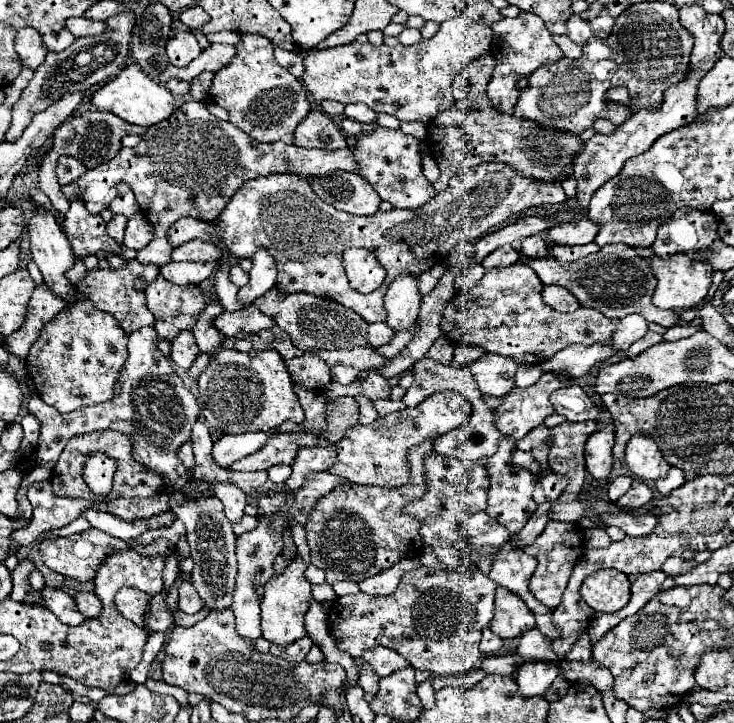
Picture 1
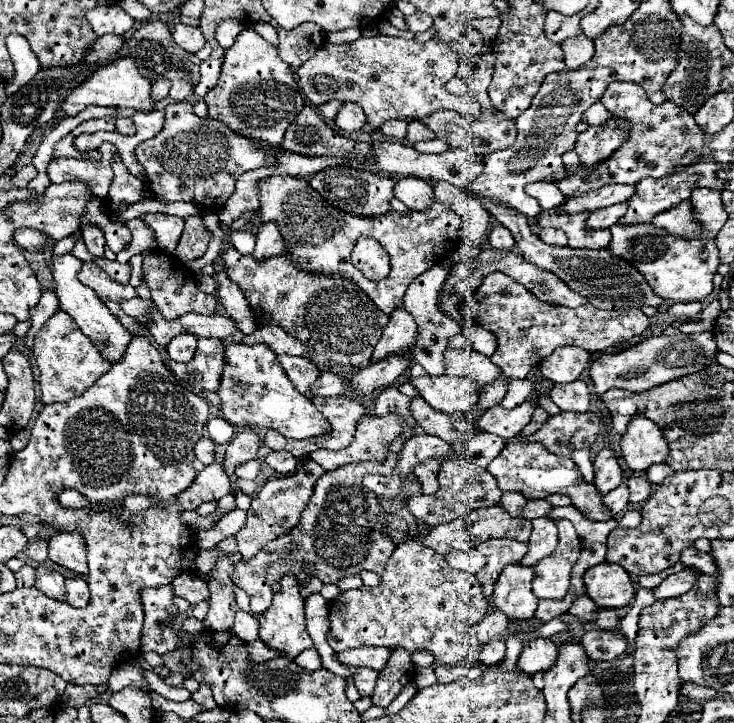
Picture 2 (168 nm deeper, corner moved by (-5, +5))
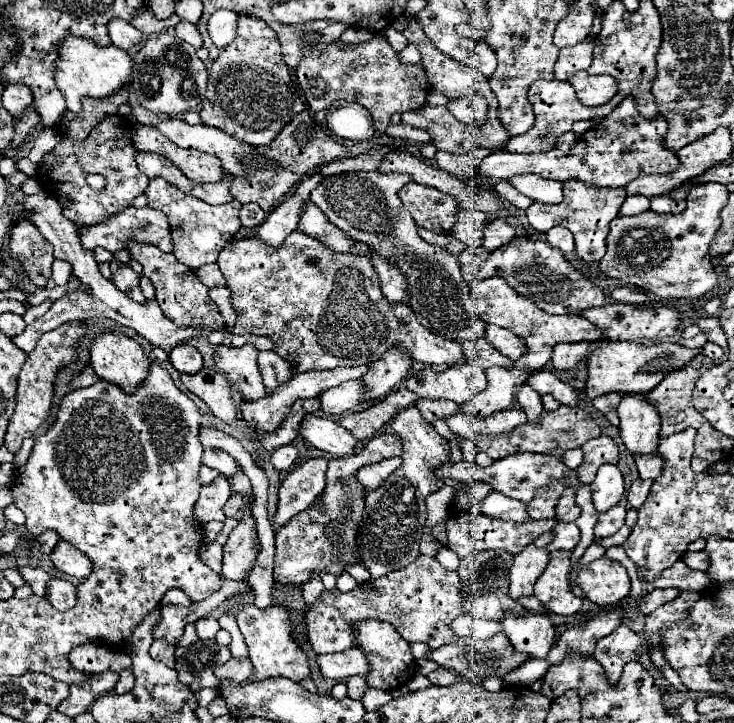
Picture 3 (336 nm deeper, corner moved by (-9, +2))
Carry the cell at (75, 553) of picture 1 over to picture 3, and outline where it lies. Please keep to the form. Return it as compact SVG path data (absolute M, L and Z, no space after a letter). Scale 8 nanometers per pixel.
M58 541L54 551L50 553L52 563L66 575L72 575L76 579L86 579L92 573L92 563L88 555L84 555L80 549L76 549L68 541Z

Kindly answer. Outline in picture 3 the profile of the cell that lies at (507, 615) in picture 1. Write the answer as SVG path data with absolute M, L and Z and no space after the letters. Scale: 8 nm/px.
M528 545L522 553L518 553L510 567L510 597L518 599L522 595L532 595L532 587L536 579L542 575L550 561L550 553L546 547Z

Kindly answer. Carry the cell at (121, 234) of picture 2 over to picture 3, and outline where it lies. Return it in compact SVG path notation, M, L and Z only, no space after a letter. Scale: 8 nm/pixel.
M130 243L128 251L130 251L132 259L136 259L142 265L144 275L152 281L152 285L156 289L156 301L168 319L172 319L180 327L204 327L208 331L224 329L224 319L218 311L218 305L210 299L208 287L204 287L198 281L198 277L192 269L178 263L172 253L162 253L158 247L152 247L152 245Z

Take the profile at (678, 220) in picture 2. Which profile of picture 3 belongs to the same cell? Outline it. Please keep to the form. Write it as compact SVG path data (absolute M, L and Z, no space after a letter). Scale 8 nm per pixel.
M656 195L650 199L652 211L656 213L680 213L686 207L684 199L668 199L668 195Z

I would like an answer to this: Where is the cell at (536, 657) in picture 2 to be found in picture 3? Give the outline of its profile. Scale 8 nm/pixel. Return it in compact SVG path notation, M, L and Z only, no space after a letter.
M524 611L520 615L504 615L500 623L514 649L534 659L544 659L554 645L556 631L548 613Z

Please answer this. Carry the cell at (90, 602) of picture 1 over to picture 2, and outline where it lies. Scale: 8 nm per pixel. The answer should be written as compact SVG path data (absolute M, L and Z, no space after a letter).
M68 578L66 580L66 592L68 592L68 604L74 608L86 608L90 600L88 584L82 578Z

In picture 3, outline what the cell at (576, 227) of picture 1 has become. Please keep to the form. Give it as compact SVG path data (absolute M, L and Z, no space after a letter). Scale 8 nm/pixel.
M630 195L626 197L620 215L638 215L642 211L650 209L650 199L644 199L644 195Z

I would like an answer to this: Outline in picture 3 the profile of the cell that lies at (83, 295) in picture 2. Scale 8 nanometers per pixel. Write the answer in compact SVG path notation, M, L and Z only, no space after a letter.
M104 333L92 343L92 369L102 381L118 385L124 393L144 383L150 363L144 349L122 333Z

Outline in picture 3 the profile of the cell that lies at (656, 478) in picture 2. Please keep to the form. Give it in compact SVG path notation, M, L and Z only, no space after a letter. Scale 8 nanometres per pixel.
M634 455L638 473L642 479L656 479L662 473L662 457L660 455Z

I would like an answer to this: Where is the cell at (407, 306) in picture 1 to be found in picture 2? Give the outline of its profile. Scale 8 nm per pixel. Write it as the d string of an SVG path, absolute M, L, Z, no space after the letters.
M398 306L392 314L390 314L390 322L384 328L382 338L378 340L374 354L372 354L372 362L378 362L390 354L396 352L404 352L412 346L414 338L416 338L416 320L414 316L404 308Z

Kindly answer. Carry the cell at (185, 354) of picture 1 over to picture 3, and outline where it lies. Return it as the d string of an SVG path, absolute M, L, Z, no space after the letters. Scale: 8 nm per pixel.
M178 345L170 353L170 363L174 365L176 371L194 375L196 371L202 369L202 355L198 353L198 349L194 349L190 345Z

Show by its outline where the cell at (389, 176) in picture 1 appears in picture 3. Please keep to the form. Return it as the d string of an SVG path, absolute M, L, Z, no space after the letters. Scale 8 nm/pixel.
M414 181L406 183L398 191L398 197L402 199L404 209L412 215L416 225L434 233L450 233L456 221L456 211L460 209L456 199Z

